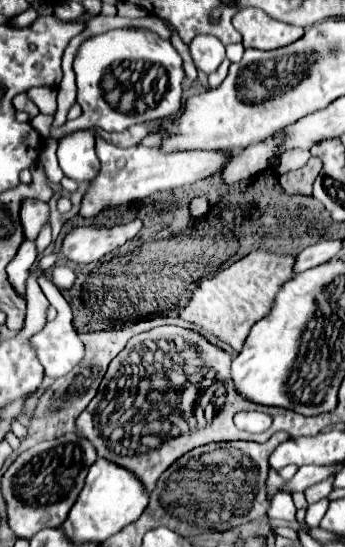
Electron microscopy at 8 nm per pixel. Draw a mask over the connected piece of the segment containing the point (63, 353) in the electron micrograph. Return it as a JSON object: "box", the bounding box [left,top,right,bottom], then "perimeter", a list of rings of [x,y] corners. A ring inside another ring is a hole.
{"box":[31,226,85,378],"perimeter":[[[47,226],[47,228],[43,228],[41,232],[43,232],[43,234],[39,234],[39,238],[37,238],[37,242],[35,242],[35,244],[37,244],[37,260],[35,260],[35,264],[33,264],[31,268],[35,268],[35,272],[39,272],[37,282],[39,282],[41,290],[45,292],[47,300],[51,302],[51,306],[57,310],[57,318],[55,318],[53,322],[47,322],[47,326],[45,326],[39,334],[35,334],[35,336],[31,338],[31,344],[33,344],[35,350],[37,350],[37,356],[39,356],[41,364],[43,364],[43,368],[45,368],[45,374],[47,374],[49,378],[61,378],[61,376],[69,374],[71,368],[75,368],[75,366],[79,364],[79,360],[83,358],[85,346],[83,346],[83,342],[79,340],[77,332],[73,330],[73,324],[71,324],[71,308],[69,308],[67,300],[61,296],[59,288],[57,288],[57,286],[45,276],[45,272],[39,268],[39,260],[43,258],[45,248],[51,244],[51,228]]]}

